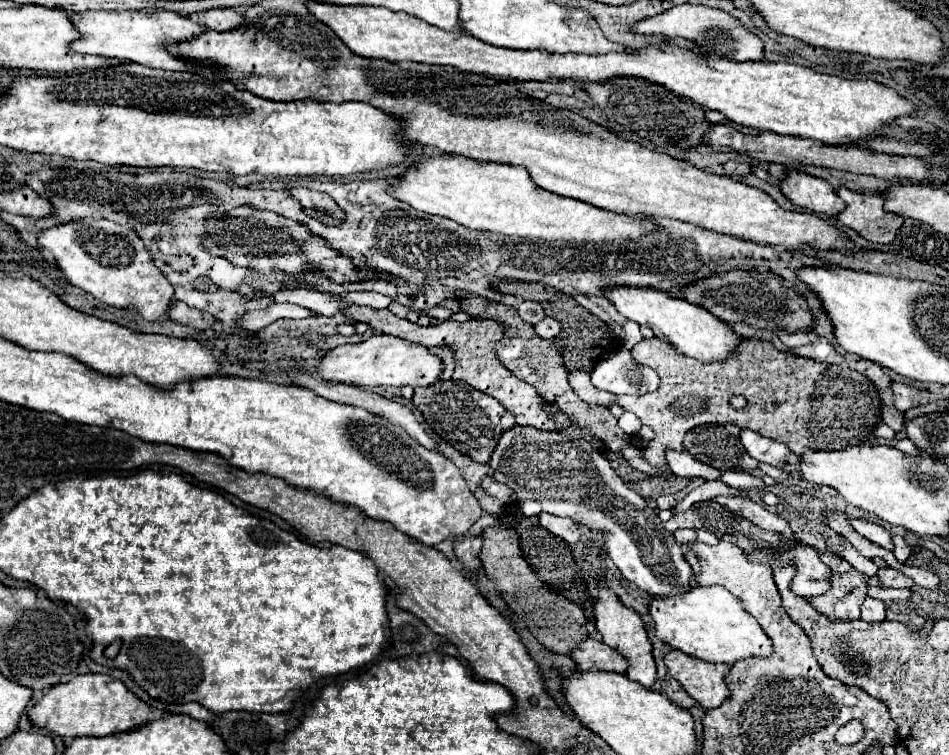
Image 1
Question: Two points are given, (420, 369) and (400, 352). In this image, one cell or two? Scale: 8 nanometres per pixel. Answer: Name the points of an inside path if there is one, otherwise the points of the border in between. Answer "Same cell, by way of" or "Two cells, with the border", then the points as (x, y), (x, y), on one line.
Same cell, by way of (410, 359)

